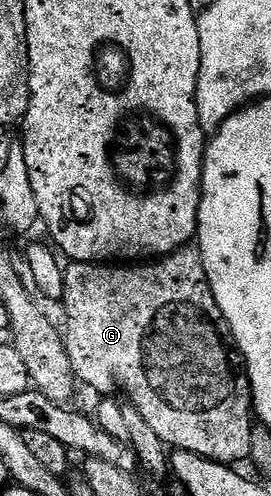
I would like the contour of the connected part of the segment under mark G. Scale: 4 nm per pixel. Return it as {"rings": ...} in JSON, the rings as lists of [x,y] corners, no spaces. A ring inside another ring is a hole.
{"rings":[[[185,247],[176,250],[175,253],[169,253],[166,257],[161,257],[159,259],[153,260],[151,262],[153,265],[136,265],[133,269],[111,269],[113,266],[108,263],[89,263],[86,261],[77,261],[75,263],[69,264],[64,270],[64,299],[62,302],[62,308],[64,308],[64,317],[68,320],[68,330],[63,330],[63,338],[65,349],[68,352],[70,363],[72,364],[73,371],[76,372],[77,378],[81,382],[88,381],[91,377],[104,377],[109,373],[122,388],[128,392],[127,400],[134,407],[138,407],[138,411],[142,415],[142,419],[146,419],[146,423],[150,423],[150,427],[154,427],[155,433],[158,434],[158,439],[162,439],[164,444],[171,447],[173,450],[181,449],[182,451],[194,451],[194,455],[202,455],[206,459],[211,461],[220,461],[224,465],[235,466],[236,461],[245,460],[246,457],[246,447],[250,443],[252,438],[252,430],[254,428],[254,410],[252,407],[252,385],[248,382],[248,371],[241,358],[239,349],[236,348],[236,342],[232,340],[232,332],[228,326],[228,320],[222,315],[222,311],[218,307],[218,303],[214,299],[212,294],[212,288],[208,282],[208,276],[204,270],[204,260],[200,254],[199,248],[196,247]]]}

